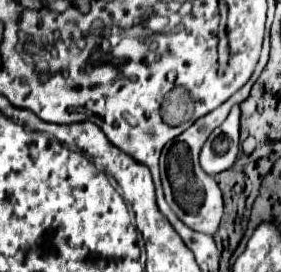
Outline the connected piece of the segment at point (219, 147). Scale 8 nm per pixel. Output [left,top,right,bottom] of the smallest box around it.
[201,106,239,176]

